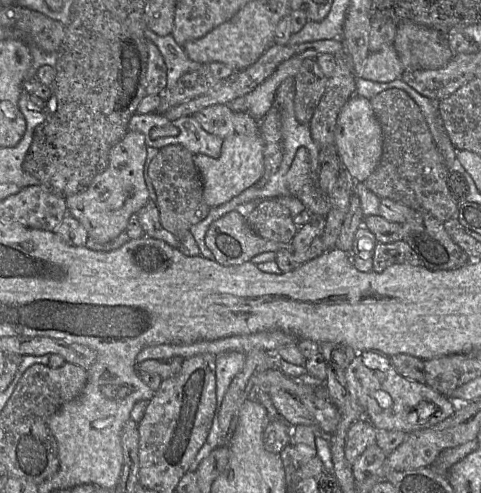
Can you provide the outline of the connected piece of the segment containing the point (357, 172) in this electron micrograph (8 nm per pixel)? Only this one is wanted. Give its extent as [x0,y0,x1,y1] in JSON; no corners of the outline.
[335,94,383,182]

